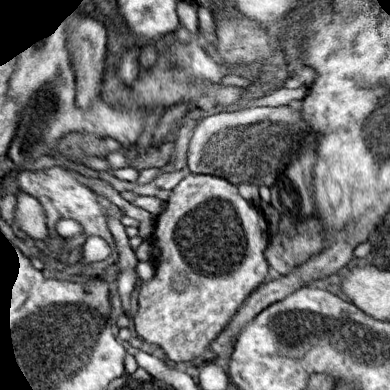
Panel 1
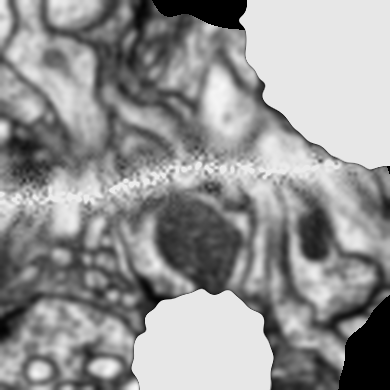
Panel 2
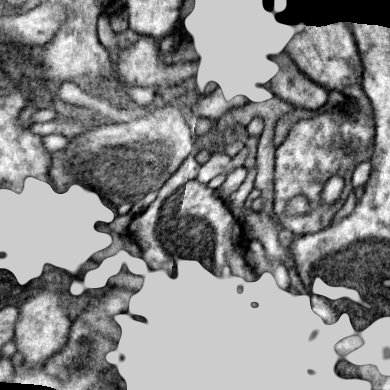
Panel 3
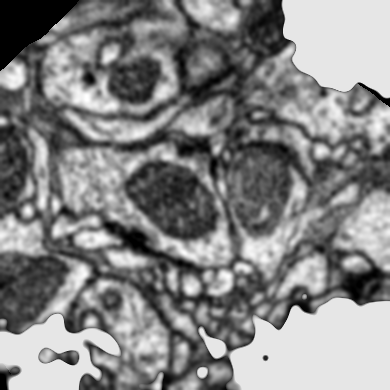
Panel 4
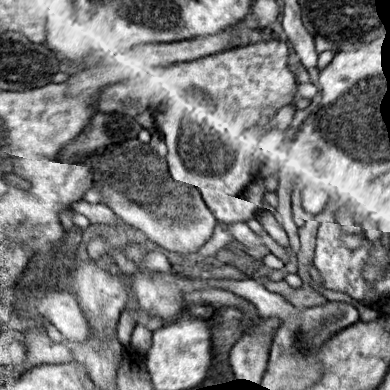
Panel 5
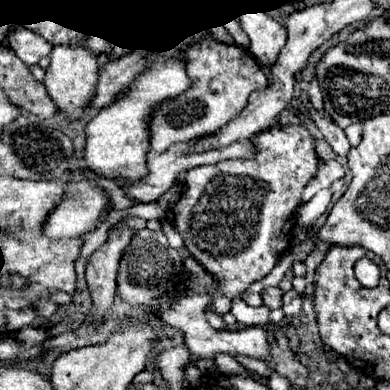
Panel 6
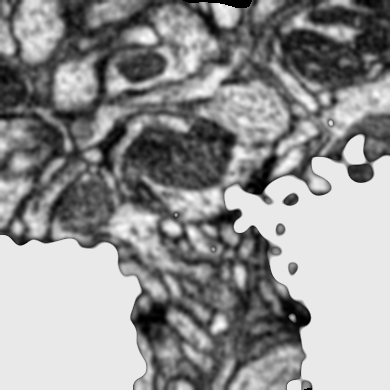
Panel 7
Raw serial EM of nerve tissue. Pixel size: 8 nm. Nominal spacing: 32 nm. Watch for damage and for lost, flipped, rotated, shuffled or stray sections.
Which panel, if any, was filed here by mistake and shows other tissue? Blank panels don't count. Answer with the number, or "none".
none

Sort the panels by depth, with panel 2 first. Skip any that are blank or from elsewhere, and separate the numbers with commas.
2, 6, 7, 4, 3, 5, 1

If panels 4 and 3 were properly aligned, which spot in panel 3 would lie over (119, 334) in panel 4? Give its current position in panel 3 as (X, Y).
(313, 174)

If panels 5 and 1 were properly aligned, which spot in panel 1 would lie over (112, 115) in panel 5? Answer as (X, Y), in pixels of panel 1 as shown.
(299, 212)

